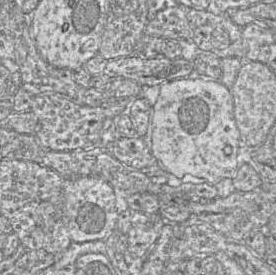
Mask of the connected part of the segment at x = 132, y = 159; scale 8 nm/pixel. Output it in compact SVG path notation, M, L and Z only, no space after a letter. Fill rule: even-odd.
M121 137L114 141L111 143L111 155L136 170L143 170L157 162L146 142L139 137Z

